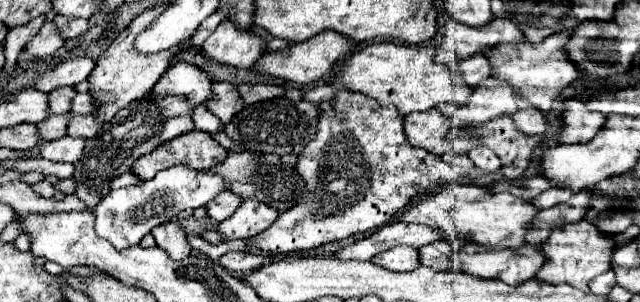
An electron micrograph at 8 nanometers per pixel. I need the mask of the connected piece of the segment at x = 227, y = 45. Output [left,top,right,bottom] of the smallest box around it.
[202,18,266,68]

